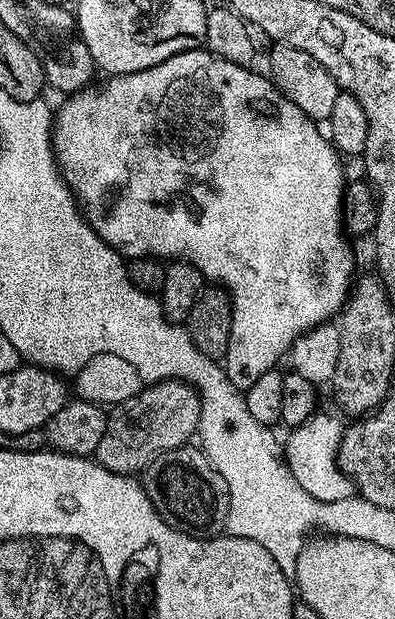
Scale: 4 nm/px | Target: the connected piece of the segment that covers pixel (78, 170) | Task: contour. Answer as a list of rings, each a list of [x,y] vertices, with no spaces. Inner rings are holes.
[[[206,48],[197,50],[186,50],[180,54],[169,56],[169,60],[165,60],[161,64],[157,64],[153,68],[145,68],[141,72],[133,72],[132,74],[117,74],[106,79],[104,86],[92,84],[82,90],[75,91],[66,99],[67,102],[53,118],[53,129],[51,131],[51,144],[55,148],[55,161],[59,164],[59,171],[63,174],[63,178],[67,181],[67,185],[71,187],[71,192],[75,196],[75,201],[79,203],[83,216],[87,219],[87,223],[94,228],[97,236],[101,236],[101,240],[109,243],[114,250],[126,256],[128,259],[133,258],[158,258],[160,260],[178,260],[193,264],[203,274],[204,279],[210,280],[212,283],[218,284],[228,291],[231,295],[231,335],[229,336],[229,344],[225,355],[225,369],[227,378],[241,392],[245,392],[252,384],[265,376],[265,372],[276,369],[279,357],[286,355],[290,351],[291,346],[298,340],[306,330],[313,329],[314,326],[322,326],[330,323],[331,318],[340,313],[346,307],[349,301],[349,295],[353,290],[353,277],[351,273],[355,270],[355,258],[351,255],[351,246],[347,243],[347,238],[343,235],[345,231],[344,223],[344,191],[345,179],[343,180],[343,162],[338,150],[329,141],[328,135],[323,134],[320,127],[309,116],[305,116],[305,112],[301,112],[301,108],[297,108],[297,104],[293,104],[283,93],[278,90],[271,81],[270,77],[254,74],[254,69],[238,66],[229,60],[221,60],[217,55],[211,53]]]

